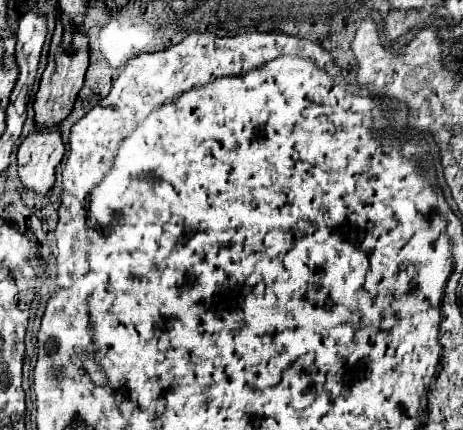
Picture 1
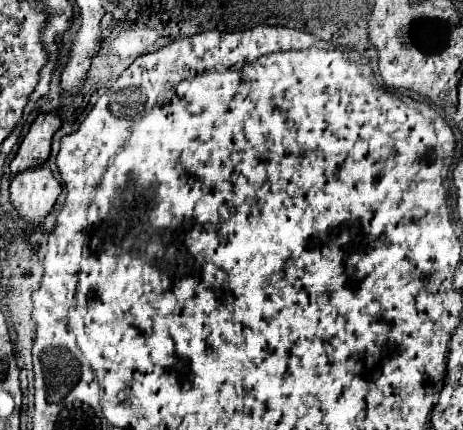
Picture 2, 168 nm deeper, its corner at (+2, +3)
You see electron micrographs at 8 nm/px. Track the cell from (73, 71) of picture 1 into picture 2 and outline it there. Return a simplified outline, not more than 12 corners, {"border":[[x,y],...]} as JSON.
{"border":[[38,115],[10,163],[12,175],[48,161],[58,115]]}

